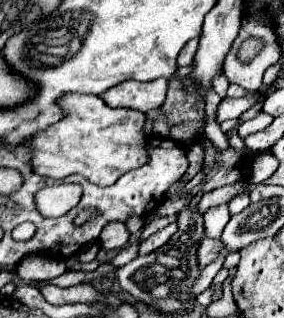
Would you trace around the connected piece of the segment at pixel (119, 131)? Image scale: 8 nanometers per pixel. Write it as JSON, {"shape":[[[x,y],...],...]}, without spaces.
{"shape":[[[69,93],[67,97],[63,97],[59,101],[59,105],[63,107],[65,117],[59,123],[55,123],[53,127],[49,127],[47,131],[41,131],[41,133],[37,133],[37,137],[27,141],[27,145],[33,149],[31,163],[33,163],[33,171],[37,175],[51,177],[51,179],[65,179],[69,175],[83,175],[99,187],[109,187],[127,171],[139,169],[149,161],[147,135],[143,129],[145,121],[147,121],[145,113],[135,111],[135,109],[123,109],[123,107],[111,109],[109,105],[105,105],[105,101],[101,97],[81,95],[81,93]]]}

